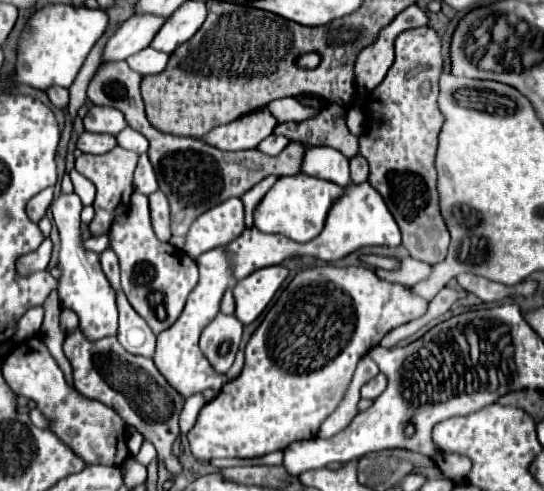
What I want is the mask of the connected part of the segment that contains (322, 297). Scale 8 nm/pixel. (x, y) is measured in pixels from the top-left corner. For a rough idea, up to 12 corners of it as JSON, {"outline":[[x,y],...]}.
{"outline":[[300,271],[186,435],[198,461],[314,439],[428,301]]}

